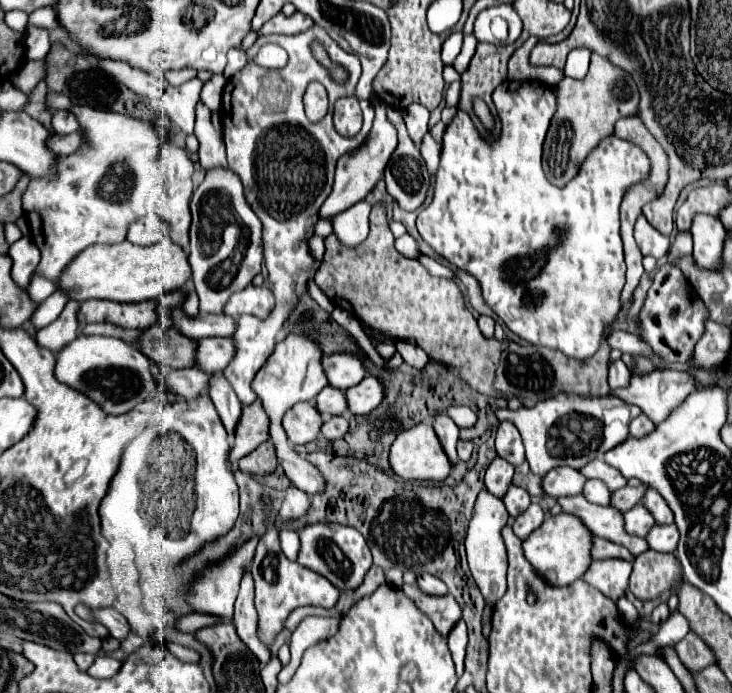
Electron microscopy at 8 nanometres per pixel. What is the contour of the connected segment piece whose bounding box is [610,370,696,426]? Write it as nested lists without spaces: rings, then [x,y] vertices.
[[[654,370],[654,374],[642,374],[642,378],[632,376],[630,386],[624,390],[610,390],[610,396],[622,398],[624,402],[630,402],[634,406],[638,406],[642,410],[644,416],[648,416],[656,426],[668,416],[670,410],[674,410],[676,406],[682,404],[682,400],[694,392],[696,382],[692,376],[688,376],[686,372],[674,372],[674,370]]]

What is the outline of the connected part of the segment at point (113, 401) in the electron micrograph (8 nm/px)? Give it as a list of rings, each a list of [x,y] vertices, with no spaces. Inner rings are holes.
[[[78,336],[56,356],[56,378],[92,398],[108,414],[126,414],[158,388],[158,366],[138,348],[112,336]]]

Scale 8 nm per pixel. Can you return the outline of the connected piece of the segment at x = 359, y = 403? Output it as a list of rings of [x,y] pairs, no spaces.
[[[366,376],[358,386],[352,386],[346,390],[348,408],[352,414],[370,414],[376,410],[384,398],[386,398],[386,386],[378,376]]]

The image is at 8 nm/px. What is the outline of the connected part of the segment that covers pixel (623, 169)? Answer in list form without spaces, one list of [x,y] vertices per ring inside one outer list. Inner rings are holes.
[[[504,80],[502,86],[498,86],[494,90],[494,104],[498,110],[498,116],[502,120],[502,132],[500,138],[496,140],[484,140],[480,136],[480,132],[476,130],[474,122],[470,120],[468,114],[464,114],[464,110],[458,110],[458,114],[452,120],[452,128],[448,124],[446,134],[444,134],[444,142],[442,142],[442,158],[440,158],[440,168],[436,172],[436,188],[434,188],[434,200],[432,204],[418,214],[416,226],[420,236],[442,256],[446,258],[450,264],[454,264],[456,268],[462,268],[466,272],[470,272],[472,276],[478,278],[480,286],[482,286],[482,294],[486,304],[504,320],[504,324],[518,334],[522,340],[536,344],[536,346],[546,346],[546,348],[554,348],[564,352],[566,356],[572,358],[588,358],[598,350],[602,332],[608,324],[614,322],[616,314],[620,312],[620,290],[624,286],[624,274],[626,274],[626,264],[624,264],[624,250],[622,250],[622,238],[620,238],[620,202],[624,198],[624,194],[638,182],[642,182],[648,172],[650,172],[650,158],[646,156],[644,150],[640,150],[636,144],[630,144],[628,140],[620,140],[616,136],[604,138],[590,154],[588,158],[582,162],[582,170],[576,174],[574,182],[566,184],[564,188],[554,188],[544,172],[542,172],[542,153],[543,144],[546,138],[546,130],[550,128],[550,120],[554,116],[554,110],[558,108],[556,104],[556,88],[548,86],[544,82],[538,80]]]

